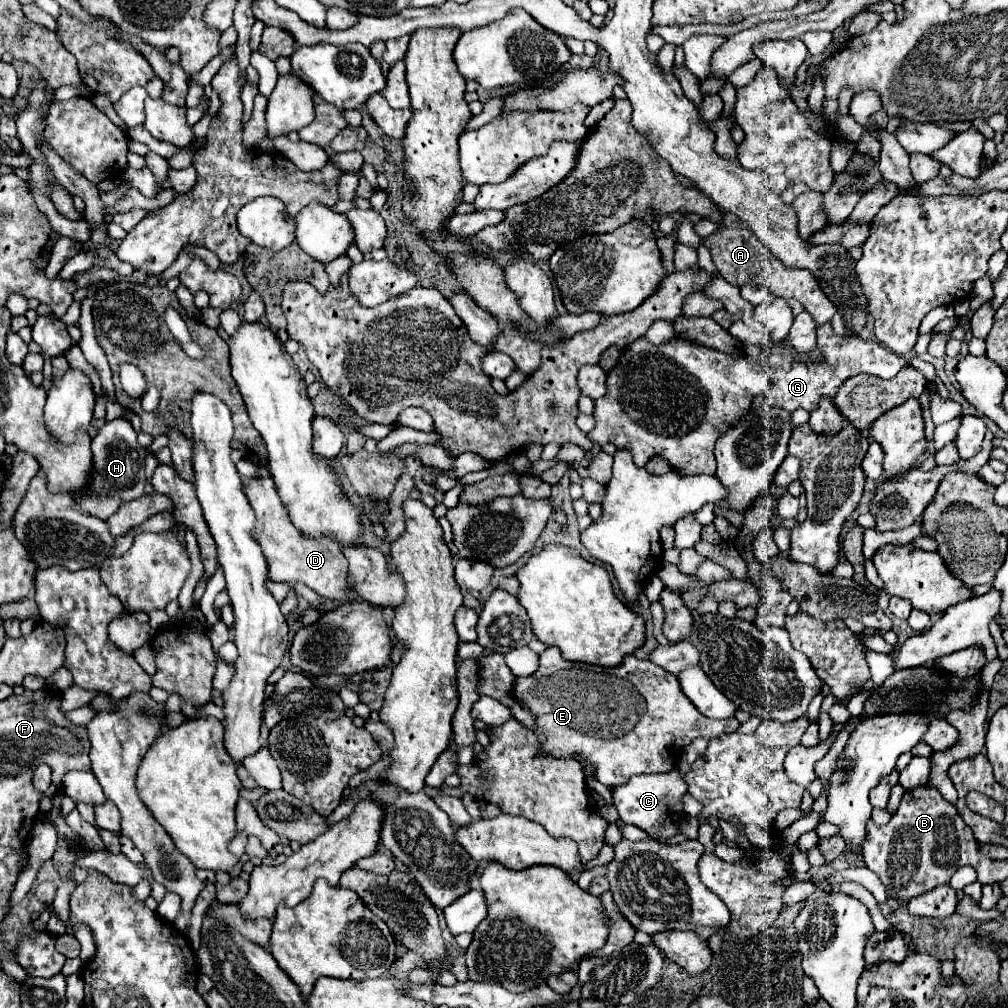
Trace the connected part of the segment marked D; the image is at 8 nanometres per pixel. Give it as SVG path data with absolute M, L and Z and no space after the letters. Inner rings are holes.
M258 476L244 484L244 494L256 514L254 536L268 560L268 576L274 582L302 582L312 588L322 598L346 602L348 594L348 562L338 548L338 542L332 536L310 538L302 534L292 522L290 516L276 492L272 476Z

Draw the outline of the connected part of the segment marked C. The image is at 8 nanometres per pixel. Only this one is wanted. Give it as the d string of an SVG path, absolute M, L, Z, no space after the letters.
M670 770L666 774L640 774L634 776L622 788L614 788L614 806L620 814L620 820L626 824L634 824L642 828L650 838L658 842L666 842L668 838L680 834L680 820L682 820L682 796L686 794L686 784L678 770Z

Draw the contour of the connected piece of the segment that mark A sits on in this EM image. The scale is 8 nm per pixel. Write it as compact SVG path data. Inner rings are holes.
M718 226L716 232L712 232L702 242L710 250L718 272L730 284L746 286L750 282L756 282L756 284L762 284L764 288L768 288L778 298L786 298L786 300L794 298L806 308L806 312L814 318L816 324L830 322L830 318L836 314L836 306L828 300L828 296L824 296L824 292L820 292L820 286L816 284L816 278L812 276L812 272L804 272L802 268L788 268L788 266L780 264L780 260L776 260L768 252L768 248L764 248L764 244L760 244L760 240L756 240L756 236L748 228Z

